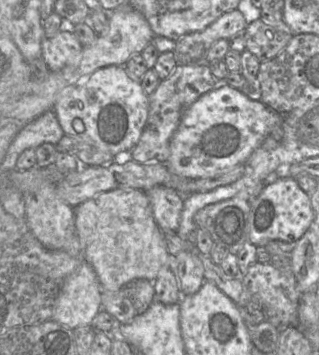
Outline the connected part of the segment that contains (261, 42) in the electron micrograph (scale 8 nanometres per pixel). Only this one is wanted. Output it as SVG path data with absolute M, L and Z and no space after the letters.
M261 18L247 25L244 36L246 50L255 55L260 62L275 58L293 37L284 21L269 24Z

